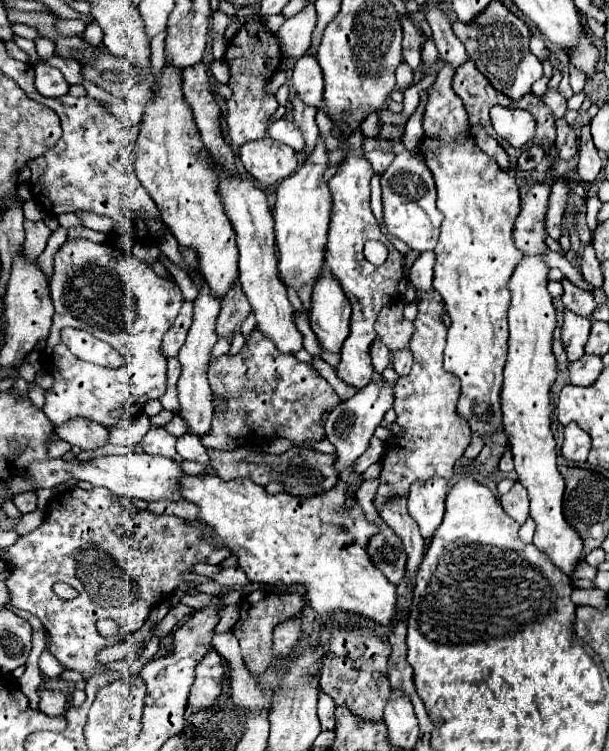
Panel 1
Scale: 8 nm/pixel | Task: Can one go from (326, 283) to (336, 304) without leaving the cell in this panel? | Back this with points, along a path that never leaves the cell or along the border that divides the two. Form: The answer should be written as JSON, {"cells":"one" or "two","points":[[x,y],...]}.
{"cells":"one","points":[[327,294]]}

